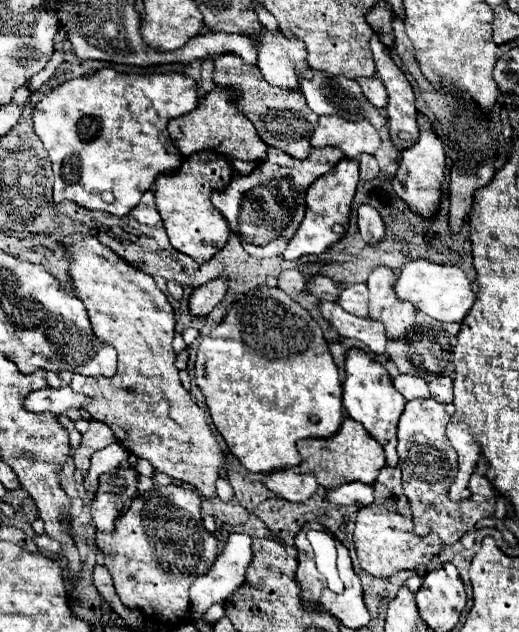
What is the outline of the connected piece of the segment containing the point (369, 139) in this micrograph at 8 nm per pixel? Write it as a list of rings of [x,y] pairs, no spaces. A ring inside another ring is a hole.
[[[320,116],[310,144],[314,148],[334,146],[340,148],[346,158],[358,158],[360,154],[374,154],[380,148],[380,136],[366,120],[348,122],[338,116]]]

